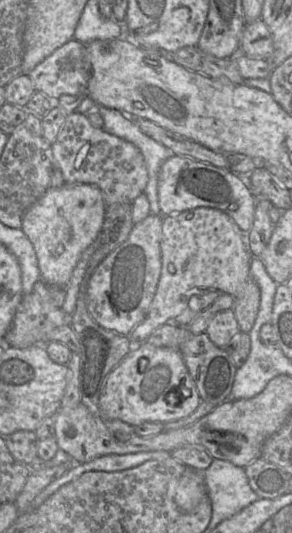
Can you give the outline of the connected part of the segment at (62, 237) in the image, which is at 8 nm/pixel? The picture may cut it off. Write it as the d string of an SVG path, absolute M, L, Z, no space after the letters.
M92 184L50 187L24 214L21 229L32 242L38 259L40 280L49 286L66 287L83 252L97 239L107 205L102 191Z

